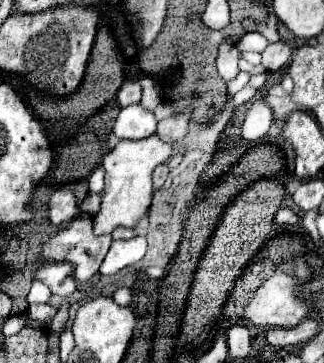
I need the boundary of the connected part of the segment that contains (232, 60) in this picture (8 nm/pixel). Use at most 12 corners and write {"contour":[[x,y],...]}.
{"contour":[[224,43],[216,66],[222,80],[238,75],[239,50]]}

